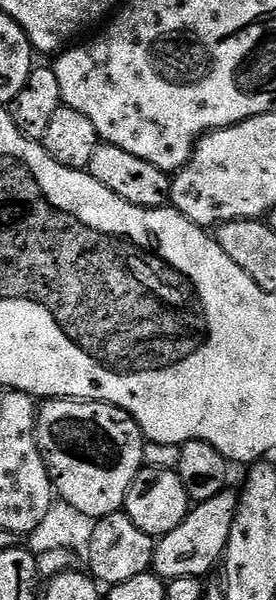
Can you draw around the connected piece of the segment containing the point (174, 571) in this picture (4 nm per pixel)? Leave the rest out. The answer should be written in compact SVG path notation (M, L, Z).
M227 489L212 497L208 501L191 506L190 512L184 517L184 521L172 533L161 536L154 544L153 574L163 581L169 581L176 577L196 577L202 579L214 566L223 562L228 545L228 537L232 533L232 521L238 508L238 495L233 490Z

